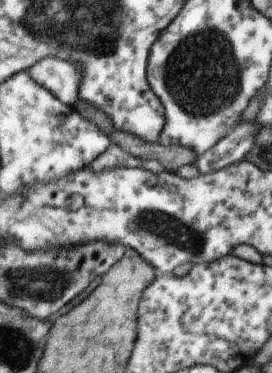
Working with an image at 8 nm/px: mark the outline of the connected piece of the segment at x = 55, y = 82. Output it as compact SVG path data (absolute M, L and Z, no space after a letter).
M47 57L37 61L26 71L29 77L33 77L33 81L45 87L61 103L72 106L77 101L77 85L85 71L75 61Z

